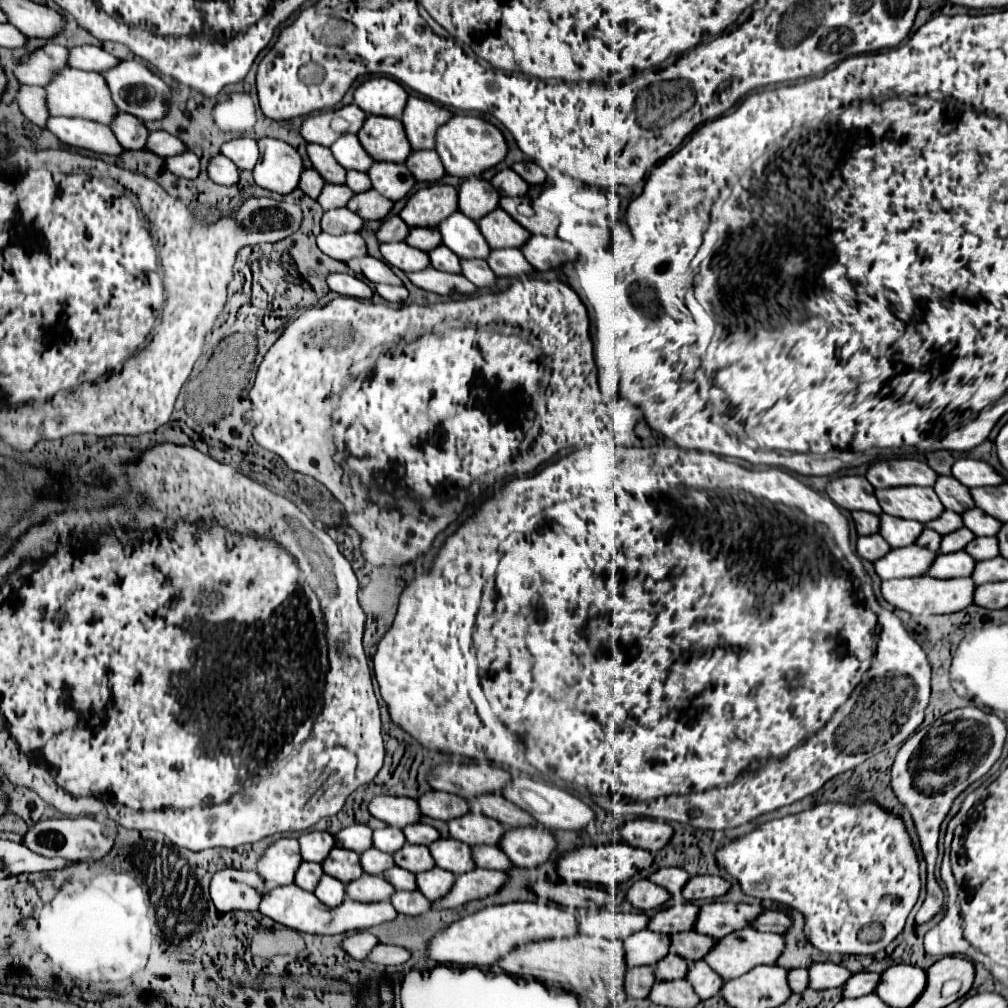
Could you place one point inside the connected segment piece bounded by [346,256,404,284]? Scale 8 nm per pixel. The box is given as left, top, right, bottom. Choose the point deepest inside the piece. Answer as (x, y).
(375, 270)

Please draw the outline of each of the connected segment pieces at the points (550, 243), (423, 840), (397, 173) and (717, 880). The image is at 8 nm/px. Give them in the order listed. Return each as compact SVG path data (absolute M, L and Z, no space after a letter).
M530 236L520 250L536 270L550 270L568 260L568 244L556 236Z
M422 822L404 826L402 832L404 832L404 836L406 836L406 840L408 840L410 844L424 844L424 846L428 846L428 844L432 844L434 840L440 838L438 832L436 832L436 828L432 828L430 824L422 824Z
M374 162L366 174L372 182L372 188L392 202L404 198L416 182L408 168L396 162Z
M694 876L690 882L682 888L682 898L688 902L694 900L710 900L726 894L728 882L720 876Z

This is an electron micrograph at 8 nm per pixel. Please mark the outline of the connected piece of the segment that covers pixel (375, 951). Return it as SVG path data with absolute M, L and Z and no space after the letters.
M376 944L368 956L364 958L364 962L370 964L382 964L382 966L400 966L410 958L410 952L404 948L396 948L396 946L388 946L388 944Z

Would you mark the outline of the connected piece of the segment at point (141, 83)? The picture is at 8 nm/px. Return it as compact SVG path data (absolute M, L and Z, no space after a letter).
M126 60L126 62L120 62L114 68L104 70L102 76L104 76L104 80L110 88L112 100L114 100L118 110L128 112L128 114L132 114L140 120L158 120L168 110L170 88L160 80L160 76L150 72L144 64L140 64L136 60Z

